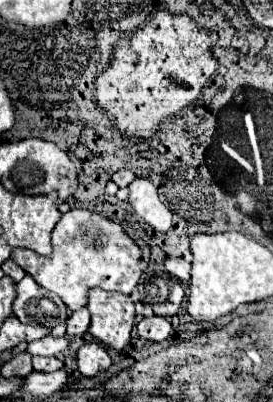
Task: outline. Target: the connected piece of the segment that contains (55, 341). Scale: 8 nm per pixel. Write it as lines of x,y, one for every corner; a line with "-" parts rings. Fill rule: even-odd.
45,337
39,341
33,341
27,345
29,355
41,355
41,357
53,357
63,353
69,347
67,337

